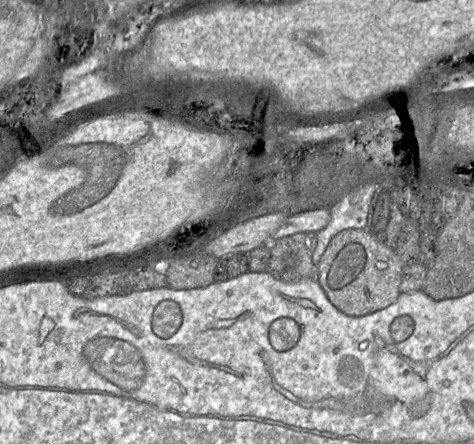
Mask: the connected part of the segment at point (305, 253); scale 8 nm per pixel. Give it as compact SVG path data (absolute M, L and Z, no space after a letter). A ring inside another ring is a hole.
M296 233L290 236L283 237L279 240L273 240L270 245L270 259L268 264L268 270L263 272L269 272L276 279L279 279L287 283L295 283L306 278L316 279L316 267L312 262L312 255L316 248L316 234L317 233Z

